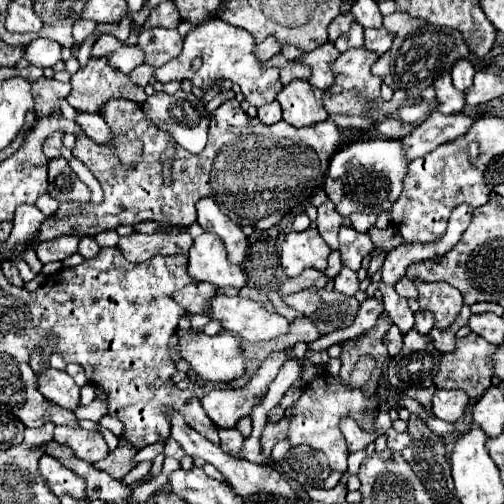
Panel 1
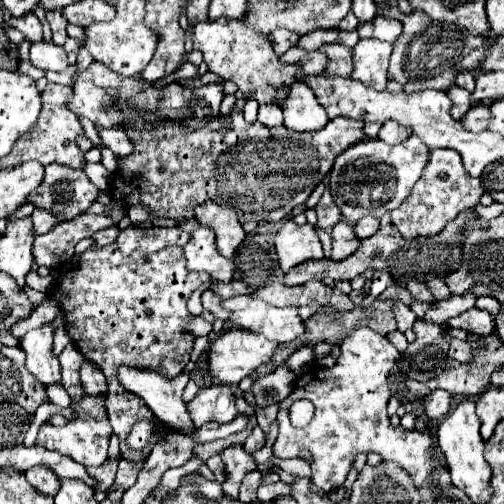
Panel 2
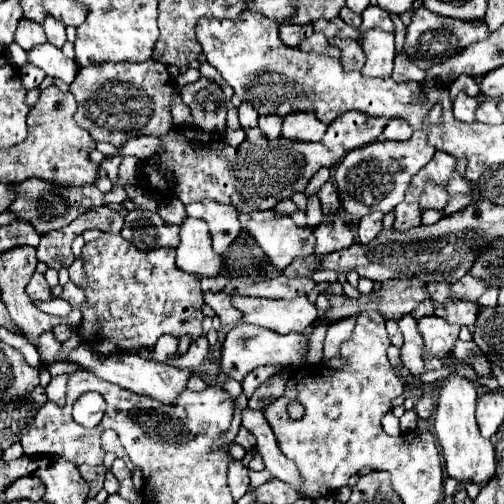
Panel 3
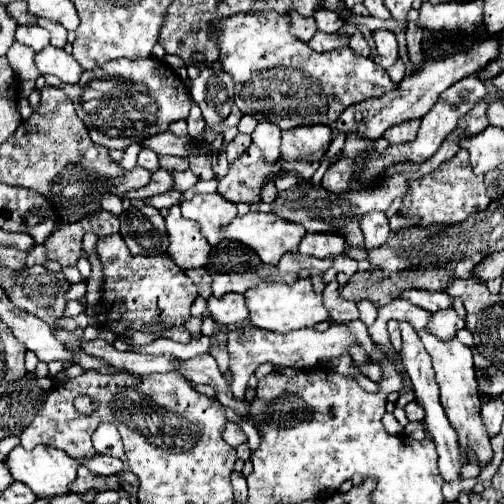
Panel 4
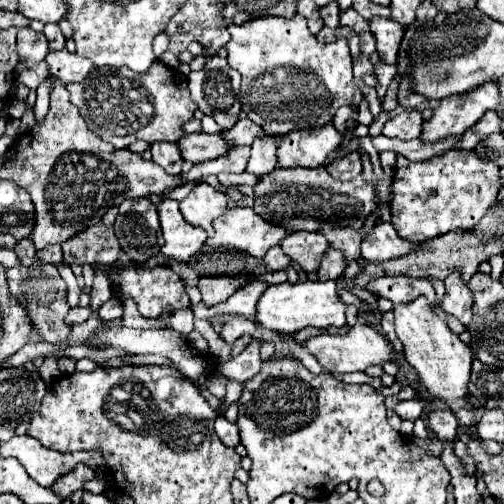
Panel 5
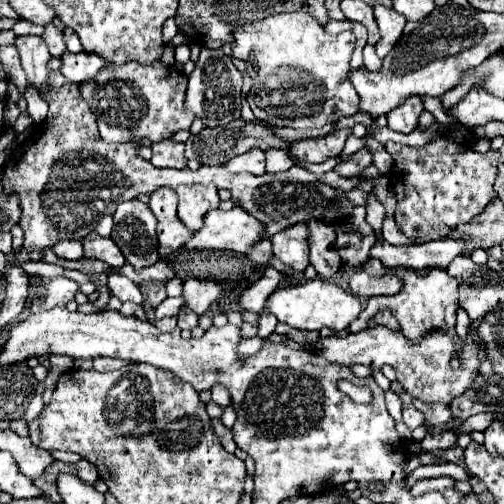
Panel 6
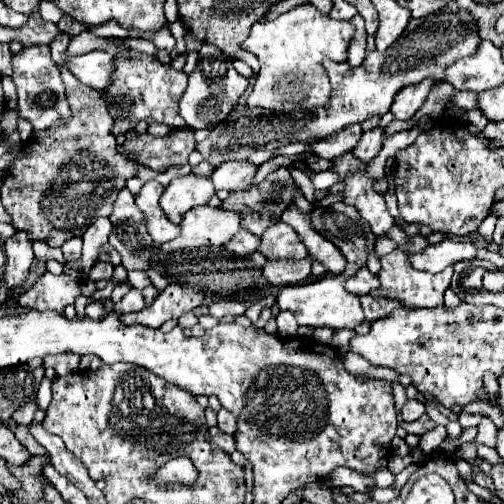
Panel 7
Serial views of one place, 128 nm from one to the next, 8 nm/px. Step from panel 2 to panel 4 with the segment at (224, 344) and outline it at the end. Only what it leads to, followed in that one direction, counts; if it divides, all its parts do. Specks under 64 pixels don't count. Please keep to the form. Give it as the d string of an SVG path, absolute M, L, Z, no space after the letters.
M240 322L232 326L228 332L228 352L230 352L230 370L232 370L232 392L238 396L240 402L244 402L244 386L248 382L248 376L264 362L272 362L274 366L298 366L308 368L316 366L322 360L336 360L342 354L348 354L358 344L356 336L346 324L332 324L326 332L316 332L314 328L304 328L296 332L276 334L270 330L260 330L252 324Z

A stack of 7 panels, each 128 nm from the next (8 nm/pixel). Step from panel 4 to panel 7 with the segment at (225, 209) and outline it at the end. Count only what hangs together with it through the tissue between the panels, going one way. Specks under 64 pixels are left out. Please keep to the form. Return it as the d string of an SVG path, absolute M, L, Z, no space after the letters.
M186 174L186 176L174 178L164 188L160 206L162 206L164 214L168 216L168 220L178 224L184 212L188 212L194 206L206 204L212 194L214 194L214 186L208 176Z

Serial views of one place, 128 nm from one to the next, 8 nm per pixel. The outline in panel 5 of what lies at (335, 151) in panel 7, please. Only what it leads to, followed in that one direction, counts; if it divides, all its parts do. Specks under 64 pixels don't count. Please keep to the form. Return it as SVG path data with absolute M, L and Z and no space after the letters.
M332 124L312 130L290 132L284 136L278 148L278 164L282 168L318 168L322 166L326 156L340 146L340 142L342 134Z

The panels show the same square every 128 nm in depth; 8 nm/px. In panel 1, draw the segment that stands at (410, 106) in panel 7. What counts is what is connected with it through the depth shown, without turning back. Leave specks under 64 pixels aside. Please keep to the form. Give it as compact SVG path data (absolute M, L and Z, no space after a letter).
M388 118L388 120L378 122L376 128L378 128L378 132L382 136L388 136L388 138L404 138L404 136L408 136L414 130L414 124L406 124L406 122L400 122L396 118Z

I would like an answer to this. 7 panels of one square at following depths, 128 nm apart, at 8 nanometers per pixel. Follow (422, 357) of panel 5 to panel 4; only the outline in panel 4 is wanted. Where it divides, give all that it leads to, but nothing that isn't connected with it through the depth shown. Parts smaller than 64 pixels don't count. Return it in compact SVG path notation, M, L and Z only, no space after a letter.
M426 328L418 330L418 336L420 336L426 352L432 356L432 368L436 372L436 382L438 382L438 388L440 388L440 404L442 404L450 424L456 428L464 464L468 462L464 450L472 448L478 456L478 464L486 466L492 460L492 446L490 446L490 436L488 436L488 432L482 424L482 416L480 416L482 402L480 402L480 394L478 394L478 388L476 388L472 348L460 344L456 338L440 340L438 336L432 336L432 332L428 332Z

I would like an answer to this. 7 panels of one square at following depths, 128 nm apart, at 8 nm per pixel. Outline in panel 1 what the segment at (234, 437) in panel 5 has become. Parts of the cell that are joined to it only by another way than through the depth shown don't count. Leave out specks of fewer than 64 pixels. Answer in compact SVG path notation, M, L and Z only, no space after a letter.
M284 416L278 424L266 424L266 428L264 428L264 432L262 432L262 438L260 438L264 456L270 456L272 446L274 446L278 440L284 440L286 430L288 430L288 418L286 418L286 416Z

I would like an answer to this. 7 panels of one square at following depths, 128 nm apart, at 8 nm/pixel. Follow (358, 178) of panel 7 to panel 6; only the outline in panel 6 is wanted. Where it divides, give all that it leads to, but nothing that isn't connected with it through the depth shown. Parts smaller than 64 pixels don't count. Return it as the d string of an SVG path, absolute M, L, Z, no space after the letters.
M368 194L368 198L366 198L366 222L380 234L384 218L386 218L384 204L374 194Z

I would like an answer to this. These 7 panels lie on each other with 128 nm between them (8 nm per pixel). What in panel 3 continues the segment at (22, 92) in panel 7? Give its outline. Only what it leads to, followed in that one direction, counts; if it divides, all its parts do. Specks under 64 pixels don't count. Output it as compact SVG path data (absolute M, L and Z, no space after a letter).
M22 18L20 24L18 24L18 30L14 34L14 42L24 50L32 50L34 46L44 44L46 36L44 36L44 30L42 30L40 24Z

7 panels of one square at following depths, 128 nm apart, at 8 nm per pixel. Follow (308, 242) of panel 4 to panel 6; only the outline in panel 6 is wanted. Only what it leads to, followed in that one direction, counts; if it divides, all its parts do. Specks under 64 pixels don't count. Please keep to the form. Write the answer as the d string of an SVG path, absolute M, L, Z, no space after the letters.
M294 224L272 236L272 252L284 262L286 268L294 272L304 272L308 262L308 232L304 224Z

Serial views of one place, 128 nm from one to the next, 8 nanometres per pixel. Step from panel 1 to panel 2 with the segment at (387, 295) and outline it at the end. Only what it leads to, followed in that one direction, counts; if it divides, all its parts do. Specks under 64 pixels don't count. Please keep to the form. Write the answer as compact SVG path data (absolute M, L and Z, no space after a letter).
M396 302L394 304L394 316L396 316L396 322L398 322L398 330L402 330L409 343L414 342L415 334L413 332L413 325L416 322L414 312L406 304Z

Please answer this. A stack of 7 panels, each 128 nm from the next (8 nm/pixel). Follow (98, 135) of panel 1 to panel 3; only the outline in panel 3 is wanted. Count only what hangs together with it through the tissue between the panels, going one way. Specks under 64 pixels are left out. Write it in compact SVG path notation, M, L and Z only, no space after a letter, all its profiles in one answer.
M156 136L132 138L118 152L120 152L120 156L138 156L138 158L146 160L148 156L154 156L156 152L160 152L160 138L156 138Z

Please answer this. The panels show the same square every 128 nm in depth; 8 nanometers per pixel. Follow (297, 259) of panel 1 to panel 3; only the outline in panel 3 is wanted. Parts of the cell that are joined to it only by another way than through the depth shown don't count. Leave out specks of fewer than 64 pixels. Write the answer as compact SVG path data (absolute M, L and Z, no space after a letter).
M280 216L264 222L248 220L244 230L252 236L258 248L266 254L272 268L284 270L294 258L314 252L314 236L310 228L298 228L290 216Z

